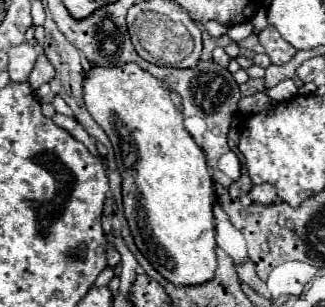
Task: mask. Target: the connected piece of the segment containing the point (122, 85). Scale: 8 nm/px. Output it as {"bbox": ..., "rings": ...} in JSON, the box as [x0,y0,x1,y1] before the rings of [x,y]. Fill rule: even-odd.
{"bbox":[83,62,217,286],"rings":[[[127,62],[125,66],[115,66],[115,68],[107,68],[107,66],[91,66],[89,70],[83,72],[83,100],[85,100],[85,106],[89,110],[89,114],[93,116],[93,120],[107,132],[111,144],[113,144],[113,150],[115,150],[115,158],[117,158],[117,168],[121,172],[121,178],[123,178],[123,206],[125,206],[125,218],[129,222],[129,228],[131,228],[131,234],[135,238],[135,244],[137,248],[143,252],[143,256],[169,280],[173,282],[175,286],[181,286],[181,284],[203,284],[207,280],[213,278],[215,274],[215,266],[217,266],[217,258],[215,258],[215,220],[213,220],[213,214],[211,214],[211,208],[213,208],[213,182],[211,182],[211,174],[207,170],[207,162],[205,162],[205,154],[203,150],[195,144],[195,140],[191,138],[191,134],[185,130],[183,126],[183,112],[181,108],[173,102],[173,94],[171,90],[167,88],[165,82],[159,82],[155,76],[147,74],[147,70],[139,68],[135,62]]]}

